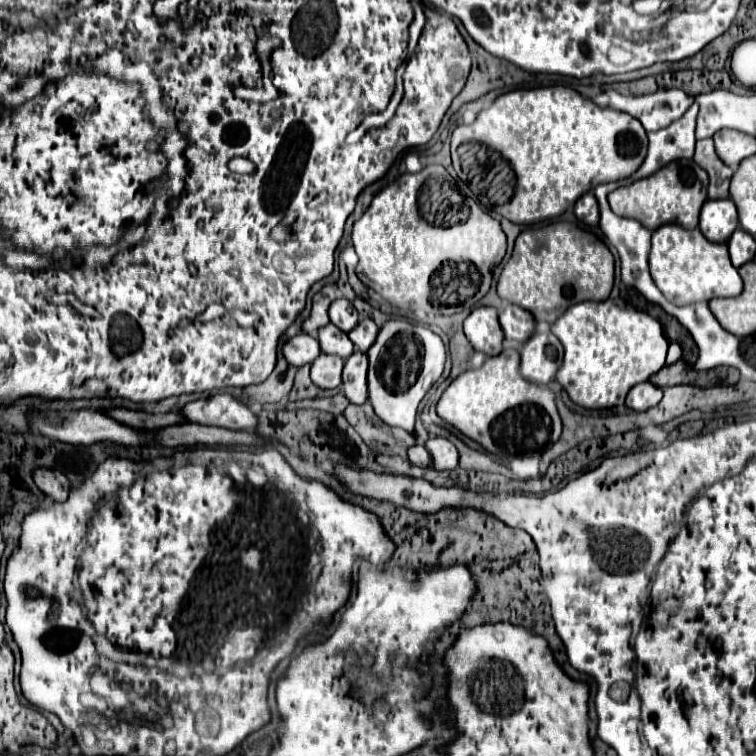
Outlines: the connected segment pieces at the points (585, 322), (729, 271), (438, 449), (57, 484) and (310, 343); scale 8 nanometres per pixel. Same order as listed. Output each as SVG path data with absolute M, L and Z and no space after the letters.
M610 298L570 306L554 324L552 332L564 346L564 362L556 380L570 398L590 410L624 404L628 390L666 364L668 340L656 318L636 308L620 308Z
M664 224L652 232L650 274L660 292L680 306L698 300L730 298L742 292L742 278L730 262L726 244L714 244L698 228L688 230L680 224Z
M430 438L426 448L432 456L432 464L436 470L454 470L458 466L458 450L448 438Z
M36 470L34 482L54 502L66 502L70 496L70 480L58 470Z
M300 332L298 336L290 338L284 348L282 348L286 360L292 364L292 366L304 366L304 364L312 364L320 354L322 354L322 348L318 344L316 338L308 336L306 332Z

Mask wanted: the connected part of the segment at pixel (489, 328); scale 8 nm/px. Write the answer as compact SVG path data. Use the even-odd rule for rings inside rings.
M482 306L470 312L470 316L464 320L464 334L474 350L480 350L488 356L496 356L498 352L502 352L504 332L500 328L496 308Z

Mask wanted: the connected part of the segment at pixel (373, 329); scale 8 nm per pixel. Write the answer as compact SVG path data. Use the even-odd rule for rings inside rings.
M364 318L364 320L360 320L360 324L358 324L348 336L350 336L350 340L354 342L354 346L356 346L358 350L368 352L368 348L376 342L378 330L380 330L380 328L374 324L374 320Z

